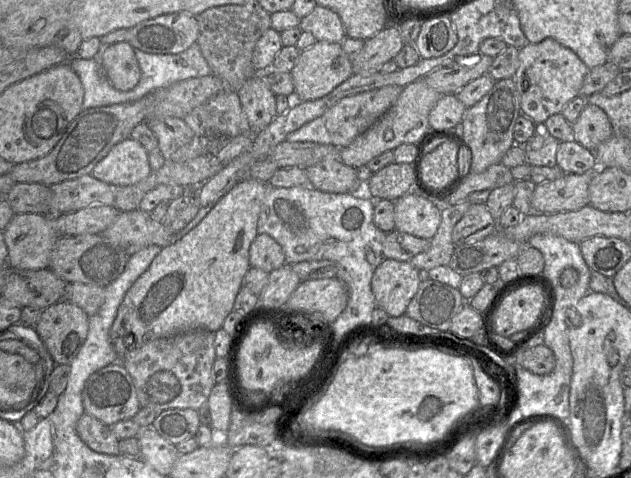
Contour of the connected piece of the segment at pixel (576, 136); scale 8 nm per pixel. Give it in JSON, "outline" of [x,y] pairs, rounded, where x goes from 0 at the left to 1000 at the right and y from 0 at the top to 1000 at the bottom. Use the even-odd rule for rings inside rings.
{"outline":[[[929,215],[916,249],[906,259],[906,289],[927,310],[943,316],[946,308],[973,282],[971,264],[962,238],[948,222]]]}

